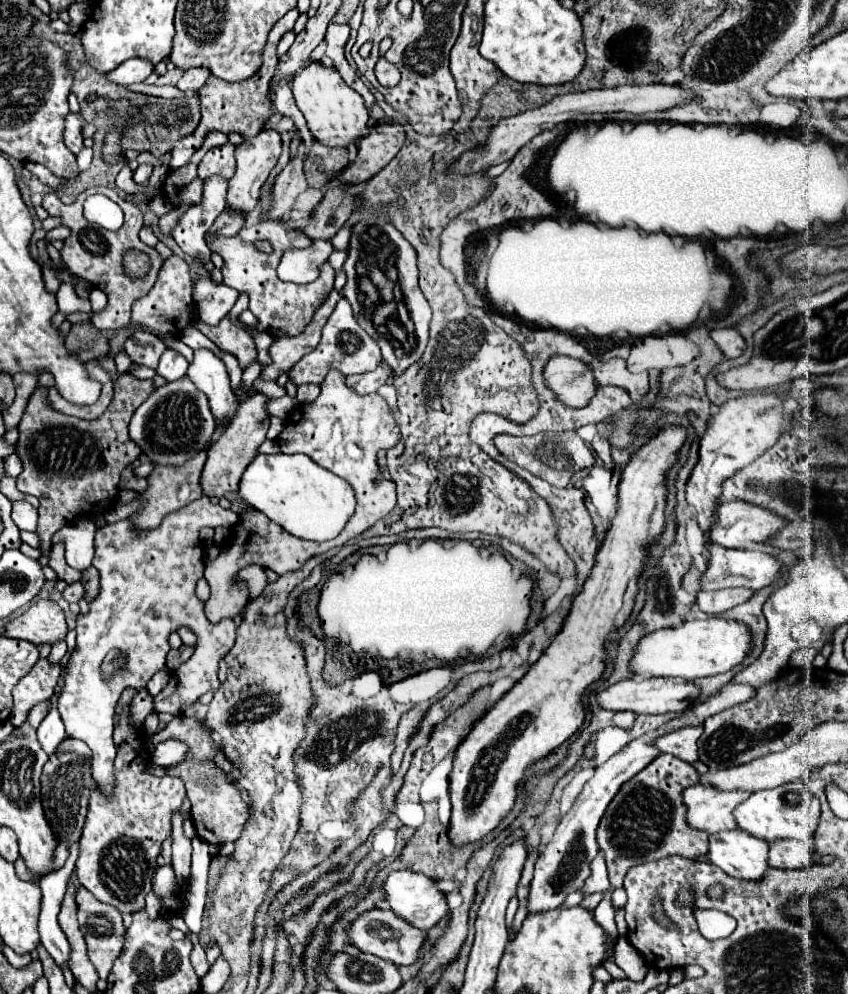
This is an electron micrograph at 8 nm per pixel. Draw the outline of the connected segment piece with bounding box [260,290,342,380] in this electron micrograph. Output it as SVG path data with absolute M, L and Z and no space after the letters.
M332 290L328 294L328 298L324 300L324 304L318 308L318 312L314 314L314 320L302 332L302 336L294 336L294 338L282 336L282 338L274 340L274 344L270 348L272 364L264 366L262 374L260 374L264 380L276 380L278 374L288 372L302 356L306 356L308 352L312 352L318 346L320 332L340 298L342 298L342 290Z

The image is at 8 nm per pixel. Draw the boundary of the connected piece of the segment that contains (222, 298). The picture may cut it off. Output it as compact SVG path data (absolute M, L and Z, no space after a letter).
M198 276L192 286L198 320L216 326L236 304L238 292L212 280L212 276Z

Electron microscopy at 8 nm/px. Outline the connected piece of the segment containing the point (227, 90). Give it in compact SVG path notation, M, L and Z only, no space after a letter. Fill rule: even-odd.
M290 10L284 18L280 18L274 28L270 30L270 36L268 36L268 42L266 42L266 52L264 52L264 64L262 68L258 70L258 76L254 76L254 80L246 80L246 82L240 82L240 84L226 84L218 78L210 78L210 82L200 90L200 104L202 104L202 120L198 124L198 128L192 132L192 136L186 136L182 140L178 140L170 154L170 168L172 170L178 170L182 166L186 166L190 162L190 156L194 154L194 148L198 148L204 140L204 136L210 132L210 130L218 130L218 132L224 132L226 136L228 134L240 134L244 140L248 138L254 138L262 128L264 124L268 122L268 118L274 114L274 108L272 108L272 102L270 102L270 82L276 74L276 64L278 64L278 54L276 54L276 46L280 42L280 38L292 30L294 22L298 20L298 10Z

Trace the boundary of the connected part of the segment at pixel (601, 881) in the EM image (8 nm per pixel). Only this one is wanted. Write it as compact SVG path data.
M598 854L594 858L594 864L592 864L592 874L590 878L586 880L582 892L586 894L596 894L596 892L606 892L610 888L610 882L608 882L608 872L606 872L606 864L602 860L602 854Z

